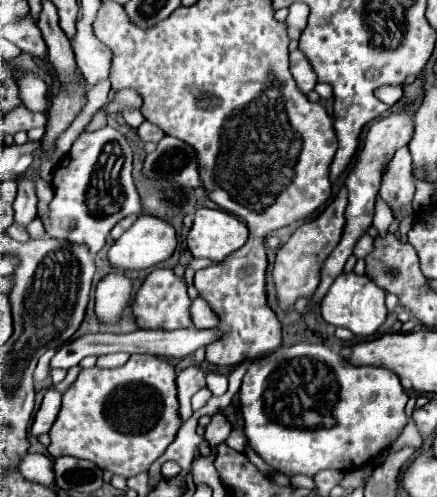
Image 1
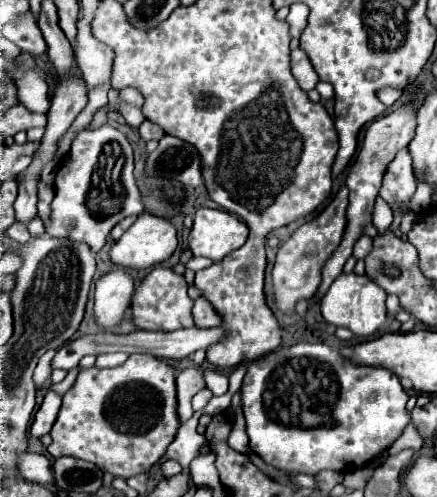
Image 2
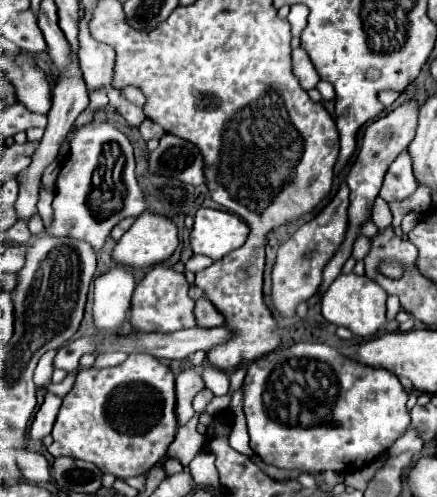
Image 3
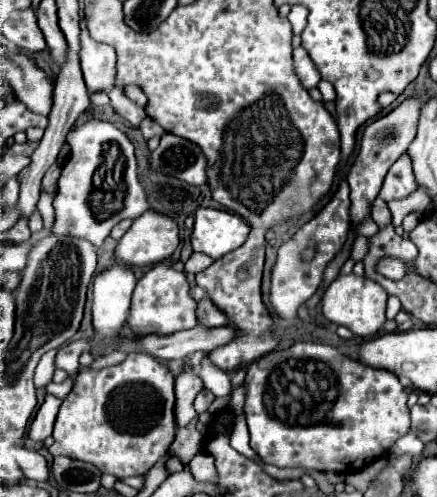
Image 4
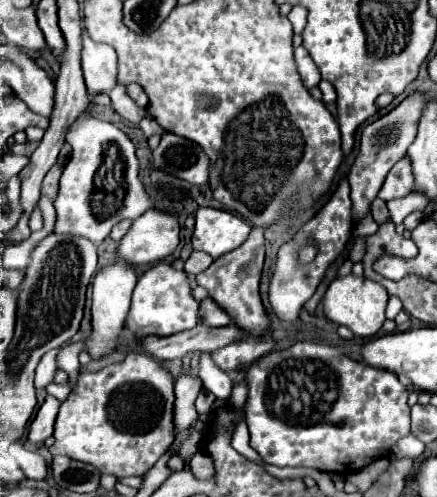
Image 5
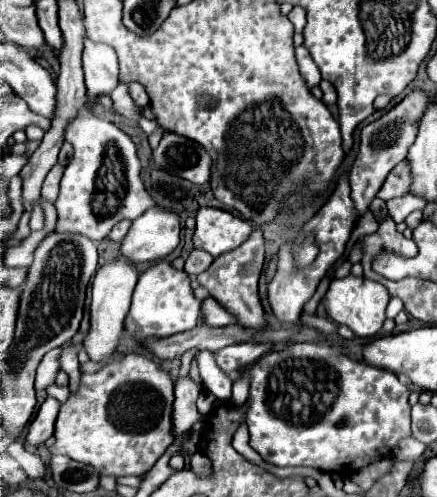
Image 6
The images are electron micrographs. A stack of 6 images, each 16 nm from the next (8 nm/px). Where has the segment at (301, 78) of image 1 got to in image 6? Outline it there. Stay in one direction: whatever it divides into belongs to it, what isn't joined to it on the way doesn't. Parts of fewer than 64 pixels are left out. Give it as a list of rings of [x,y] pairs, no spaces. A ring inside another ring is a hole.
[[[298,46],[296,48],[296,60],[298,60],[298,66],[300,66],[300,74],[304,76],[304,80],[308,82],[308,86],[318,86],[320,80],[322,80],[320,70],[314,64],[310,52],[304,46]]]

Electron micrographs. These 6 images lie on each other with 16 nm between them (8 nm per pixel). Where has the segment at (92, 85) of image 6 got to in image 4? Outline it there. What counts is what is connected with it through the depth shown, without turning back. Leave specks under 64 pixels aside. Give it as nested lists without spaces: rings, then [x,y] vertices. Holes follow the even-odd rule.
[[[86,17],[81,22],[80,40],[82,40],[82,50],[80,50],[80,62],[82,62],[82,72],[84,80],[88,86],[88,92],[108,92],[114,88],[114,78],[116,78],[116,52],[108,44],[94,42],[86,30]]]

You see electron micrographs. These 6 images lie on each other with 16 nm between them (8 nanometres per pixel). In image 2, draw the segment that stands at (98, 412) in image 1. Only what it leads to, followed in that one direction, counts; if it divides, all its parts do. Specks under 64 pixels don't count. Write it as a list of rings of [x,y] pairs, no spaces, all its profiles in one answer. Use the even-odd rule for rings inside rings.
[[[130,354],[130,358],[116,368],[82,368],[74,386],[68,390],[68,396],[62,400],[62,408],[50,432],[52,444],[48,452],[52,456],[72,456],[96,464],[102,472],[110,472],[120,478],[138,476],[148,472],[156,464],[180,428],[176,414],[176,376],[174,370],[148,354]]]

